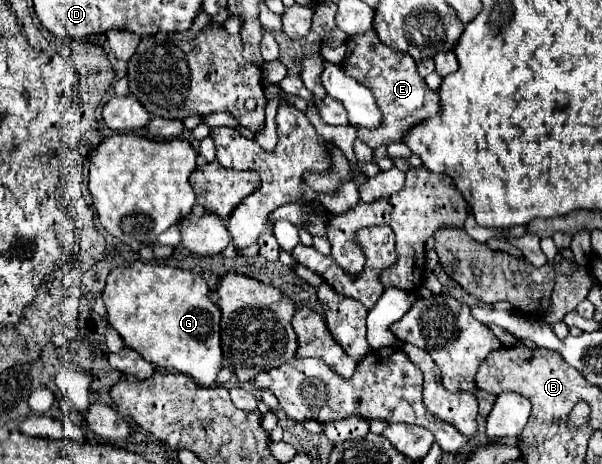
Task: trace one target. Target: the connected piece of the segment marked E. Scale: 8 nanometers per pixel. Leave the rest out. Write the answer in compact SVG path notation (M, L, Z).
M374 30L364 32L362 36L350 36L346 42L346 56L342 62L342 70L346 76L352 76L360 84L368 86L378 102L380 112L384 114L384 124L380 128L367 129L358 128L358 139L370 148L378 148L382 144L400 142L402 136L416 126L418 122L432 118L440 108L438 92L430 90L424 82L424 78L416 72L416 64L412 56L406 52L396 52L380 42Z

